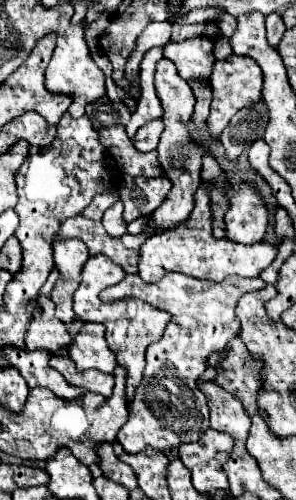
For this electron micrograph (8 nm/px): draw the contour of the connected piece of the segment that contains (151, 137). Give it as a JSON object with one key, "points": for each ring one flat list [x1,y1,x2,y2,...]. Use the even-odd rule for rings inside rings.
{"points":[[155,121,155,125,145,125,137,131,135,139,133,139,133,145,137,151,155,151,157,149,157,143,159,143,159,137,161,137,161,131,163,131,163,125,161,121]]}

